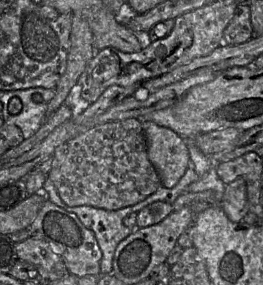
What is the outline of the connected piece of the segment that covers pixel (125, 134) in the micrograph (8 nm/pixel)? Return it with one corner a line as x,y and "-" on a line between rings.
136,118
96,125
61,144
52,155
52,168
47,176
67,206
87,205
106,210
118,210
135,205
162,185
156,169
148,158
147,141
141,121

